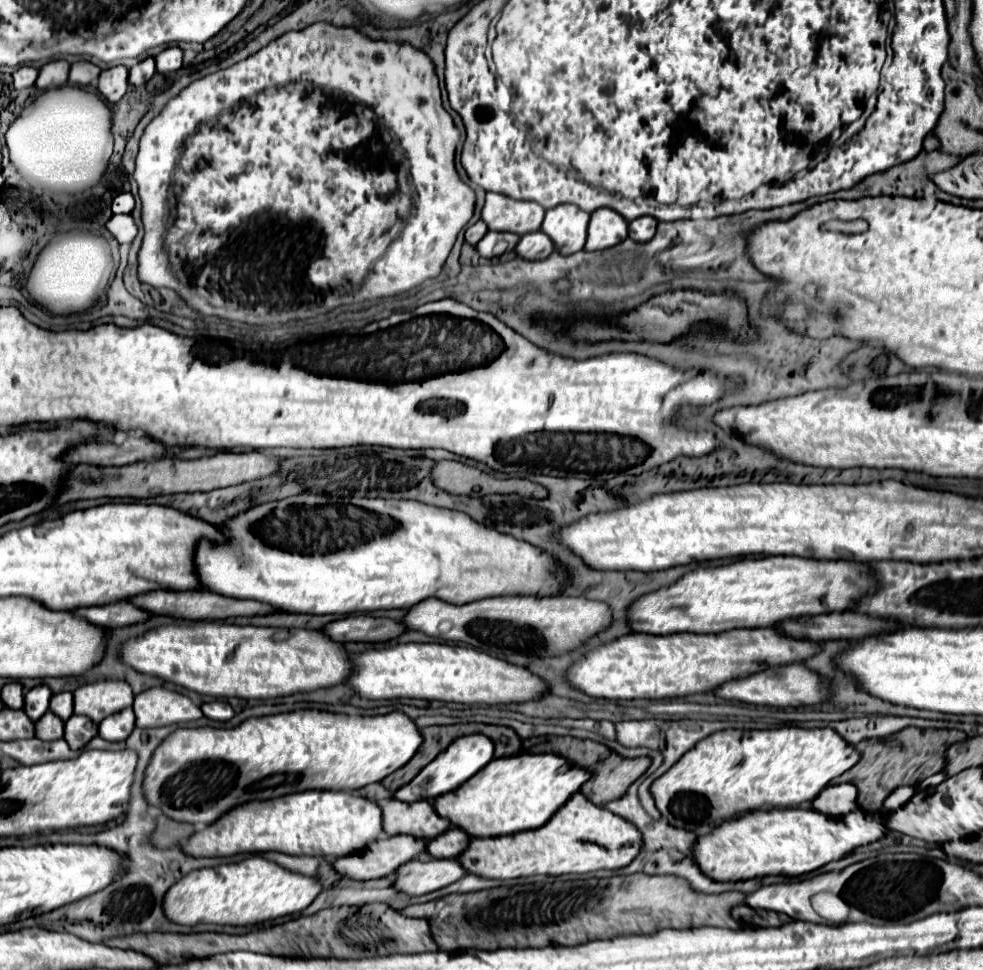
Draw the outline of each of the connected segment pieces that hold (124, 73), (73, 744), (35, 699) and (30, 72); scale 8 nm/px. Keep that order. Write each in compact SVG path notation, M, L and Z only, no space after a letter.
M113 66L101 72L99 76L99 92L109 102L119 102L129 86L129 70L125 66Z
M71 716L65 722L65 740L71 750L81 750L95 736L97 724L87 716Z
M39 684L27 692L23 710L33 722L37 722L49 710L49 700L51 700L51 690L45 684Z
M21 66L19 70L13 72L13 84L17 90L33 86L35 80L37 80L37 68L33 68L33 66Z

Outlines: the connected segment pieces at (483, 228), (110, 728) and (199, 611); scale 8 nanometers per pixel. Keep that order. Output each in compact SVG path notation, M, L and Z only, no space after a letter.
M479 220L479 222L475 222L473 226L469 226L469 228L465 230L465 240L475 246L485 234L487 234L487 224L485 224L483 220Z
M125 708L113 716L107 716L99 724L99 736L109 742L119 742L125 740L135 728L135 714L133 708Z
M157 590L157 592L135 596L131 598L131 602L153 614L163 614L163 616L181 618L181 620L225 620L225 618L235 618L235 616L265 616L265 614L281 612L279 608L271 608L271 604L263 604L257 600L237 600L237 598L221 596L211 590L193 590L193 592Z

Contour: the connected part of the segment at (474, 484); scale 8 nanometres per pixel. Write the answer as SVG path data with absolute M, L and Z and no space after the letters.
M439 460L433 464L431 480L437 488L443 488L449 494L467 494L467 496L519 494L523 498L535 498L535 500L547 498L547 490L535 482L521 478L497 480L477 468L449 460Z

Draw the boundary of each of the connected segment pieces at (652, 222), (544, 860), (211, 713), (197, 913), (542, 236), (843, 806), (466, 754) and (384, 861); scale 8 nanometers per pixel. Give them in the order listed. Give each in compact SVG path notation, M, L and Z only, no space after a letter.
M641 216L629 222L629 238L635 242L649 242L655 236L657 220L651 216Z
M575 794L541 828L497 838L471 838L467 852L461 852L457 858L459 864L463 864L463 868L475 876L511 880L531 874L559 876L617 870L627 866L639 854L641 846L641 834L633 824L613 816L601 806L591 804L583 794Z
M213 700L213 702L207 702L201 706L203 714L211 720L219 720L219 722L225 722L225 720L231 720L233 718L233 708L229 706L229 702L225 700Z
M249 856L235 864L221 864L215 868L201 868L199 872L189 872L183 876L183 880L175 882L167 890L163 912L167 912L169 920L185 926L195 926L201 922L221 926L251 926L301 912L319 892L321 886L313 876L289 872L261 856Z
M537 230L537 232L521 236L521 242L517 244L515 250L525 260L545 260L555 252L555 246L545 232Z
M837 784L827 786L817 800L811 802L813 810L827 812L829 816L845 816L853 812L857 806L857 788L853 784Z
M483 734L461 736L459 740L453 740L447 746L447 750L443 750L431 764L427 764L427 768L423 768L423 772L419 772L419 776L415 776L415 780L411 780L409 784L405 784L397 792L393 792L393 798L403 800L403 802L417 802L417 800L425 800L425 798L431 800L441 794L447 794L447 792L459 788L471 776L475 776L485 764L491 762L491 758L493 758L493 742L487 736L483 736Z
M413 836L379 838L367 844L363 852L337 858L331 866L335 872L351 880L383 878L395 872L403 862L413 860L423 850L425 850L425 842Z

